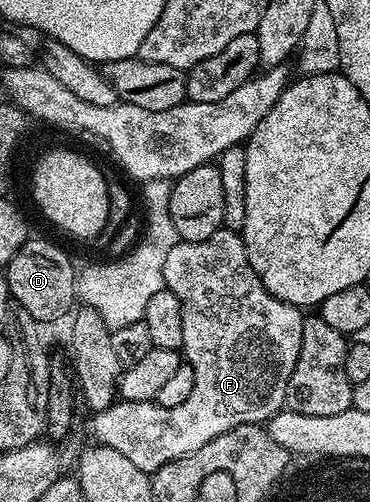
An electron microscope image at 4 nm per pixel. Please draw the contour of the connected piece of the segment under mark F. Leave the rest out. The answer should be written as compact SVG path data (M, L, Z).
M223 229L212 233L212 237L199 243L175 242L173 249L168 253L168 261L164 261L164 281L166 282L165 290L176 293L176 297L180 297L180 309L184 309L184 341L181 350L184 352L185 362L192 365L192 373L196 373L196 385L192 385L192 394L188 397L188 401L184 401L184 405L176 405L175 407L162 407L157 401L148 403L115 401L108 409L97 412L93 416L94 420L90 423L95 437L98 438L95 440L101 446L116 449L116 453L124 453L124 457L128 457L128 461L132 461L132 465L136 465L136 469L147 473L158 471L168 461L179 459L200 449L200 445L208 445L208 441L212 441L212 437L220 437L220 433L228 433L228 429L236 429L236 425L265 424L276 412L283 410L286 407L288 377L292 377L292 369L296 369L296 361L300 357L302 320L304 318L303 308L293 307L291 303L280 301L264 289L260 277L256 277L256 269L252 269L252 265L248 261L246 246L241 234L237 231Z

